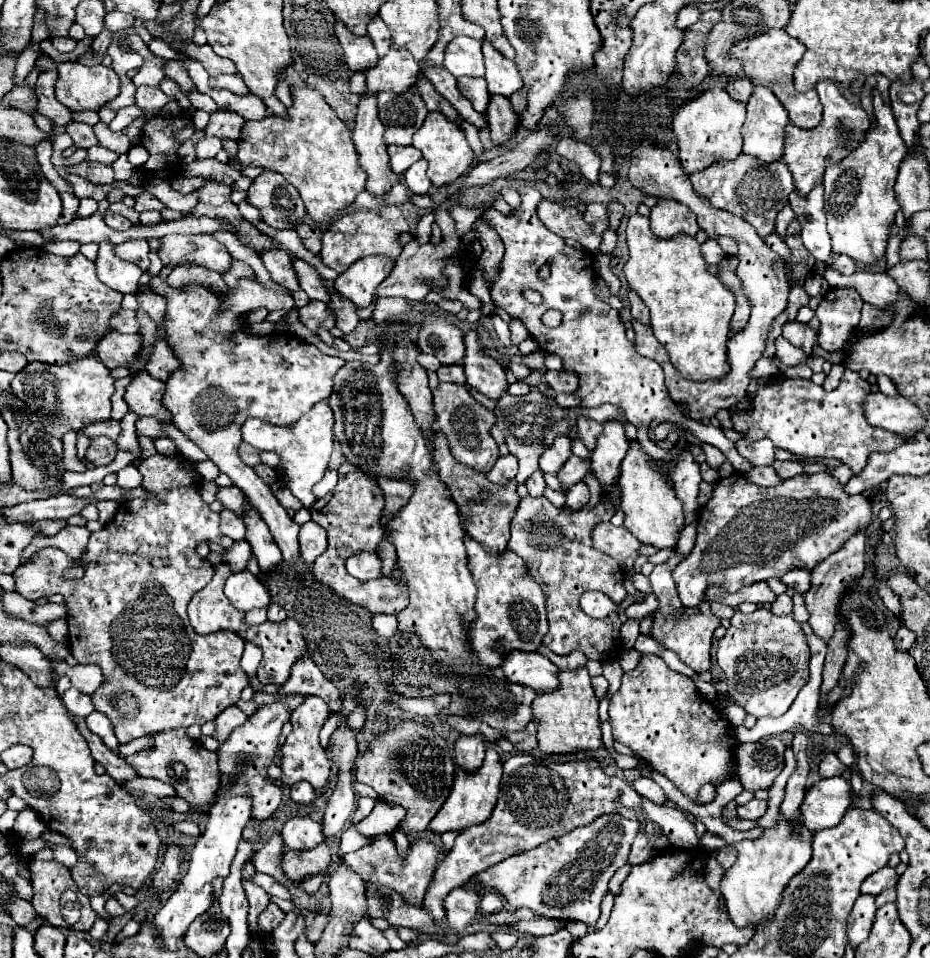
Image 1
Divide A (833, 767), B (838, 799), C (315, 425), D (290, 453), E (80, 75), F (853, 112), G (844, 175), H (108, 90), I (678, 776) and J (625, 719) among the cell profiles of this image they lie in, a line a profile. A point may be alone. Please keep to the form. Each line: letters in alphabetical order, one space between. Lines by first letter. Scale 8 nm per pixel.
A
B
C D
E H
F
G
I J

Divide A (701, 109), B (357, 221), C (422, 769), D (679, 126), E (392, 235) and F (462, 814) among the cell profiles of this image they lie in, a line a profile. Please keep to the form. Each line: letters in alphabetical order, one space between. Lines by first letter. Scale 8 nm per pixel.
A D
B E
C
F

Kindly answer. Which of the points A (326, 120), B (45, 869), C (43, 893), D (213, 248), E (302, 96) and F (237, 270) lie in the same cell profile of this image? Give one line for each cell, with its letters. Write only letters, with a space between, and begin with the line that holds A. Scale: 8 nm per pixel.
A E
B C
D
F

